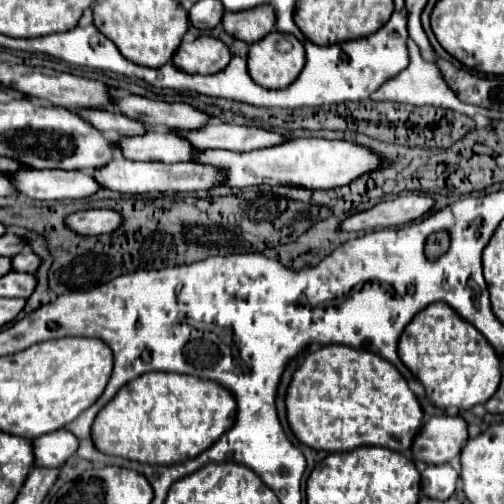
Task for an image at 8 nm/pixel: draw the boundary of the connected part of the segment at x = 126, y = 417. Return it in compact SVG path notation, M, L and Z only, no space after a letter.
M153 371L143 373L139 379L133 379L117 391L117 395L107 403L107 407L97 413L91 429L91 439L95 449L105 455L115 455L147 465L177 465L197 457L207 447L211 447L233 425L235 415L235 397L225 387L191 375Z

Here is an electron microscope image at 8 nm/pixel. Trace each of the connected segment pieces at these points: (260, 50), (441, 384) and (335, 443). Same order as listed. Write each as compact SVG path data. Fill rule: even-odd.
M271 31L261 41L249 47L247 55L249 75L257 85L265 89L285 89L287 85L291 85L291 81L295 81L303 65L305 65L305 53L301 41L279 31ZM281 37L291 41L293 45L291 51L287 53L275 51L275 45Z
M431 303L423 311L419 311L413 321L403 329L399 337L399 359L403 365L421 381L425 387L427 397L433 401L435 407L459 407L471 409L477 403L487 403L487 397L495 393L499 387L499 357L491 343L463 317L459 317L447 303Z
M323 345L307 353L287 387L285 407L293 435L313 449L331 453L363 445L407 451L423 423L419 401L403 375L379 355L347 345Z

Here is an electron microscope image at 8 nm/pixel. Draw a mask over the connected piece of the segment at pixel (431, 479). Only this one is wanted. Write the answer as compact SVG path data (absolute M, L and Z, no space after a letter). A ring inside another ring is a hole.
M447 463L429 465L421 473L421 493L431 499L447 499L455 491L457 477L457 471Z

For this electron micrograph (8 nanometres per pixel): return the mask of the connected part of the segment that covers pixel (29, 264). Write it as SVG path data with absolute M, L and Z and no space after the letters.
M21 251L15 257L11 257L11 267L15 271L25 271L25 273L33 273L39 267L39 257L31 251Z

